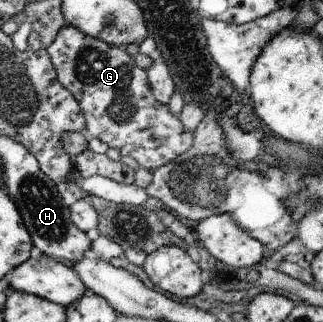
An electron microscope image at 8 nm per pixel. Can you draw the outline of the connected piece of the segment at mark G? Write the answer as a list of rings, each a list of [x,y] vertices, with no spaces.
[[[64,25],[57,33],[52,45],[47,47],[56,68],[57,78],[80,101],[85,114],[85,133],[88,137],[104,140],[109,147],[116,148],[121,155],[129,155],[146,169],[158,169],[161,165],[174,161],[192,147],[195,131],[185,129],[178,114],[170,112],[168,104],[159,102],[147,81],[147,71],[136,66],[125,48],[117,48],[106,42],[87,36],[73,25]]]

